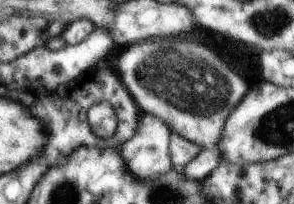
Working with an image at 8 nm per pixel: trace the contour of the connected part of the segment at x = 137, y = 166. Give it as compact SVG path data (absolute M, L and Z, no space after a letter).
M141 113L138 137L119 147L130 173L133 173L138 181L165 176L173 168L172 155L169 153L170 139L172 130L162 118Z

